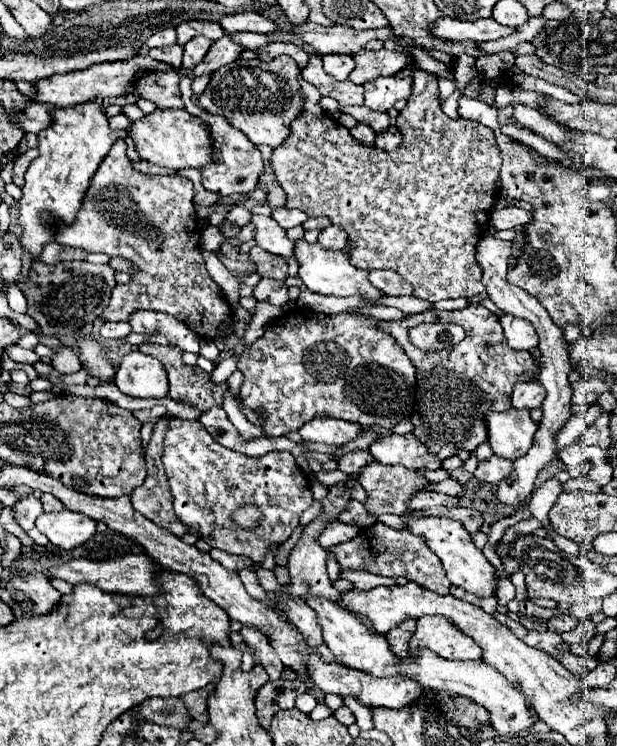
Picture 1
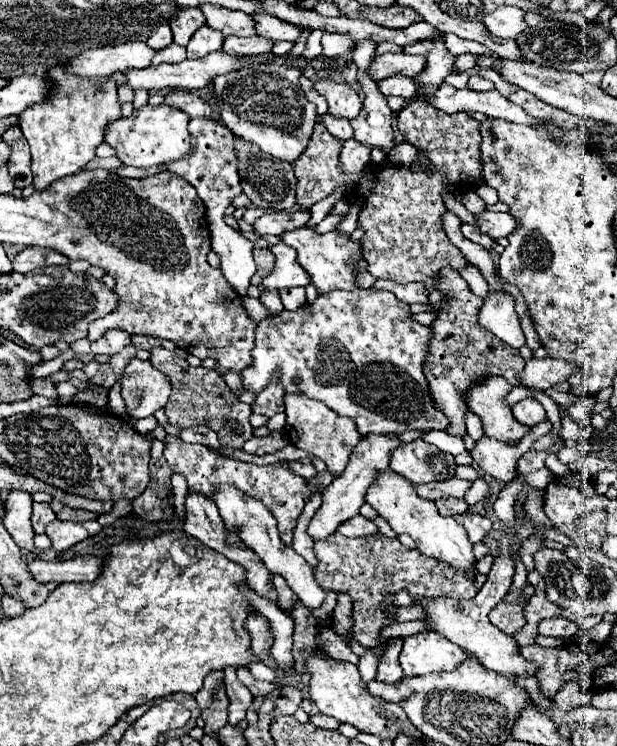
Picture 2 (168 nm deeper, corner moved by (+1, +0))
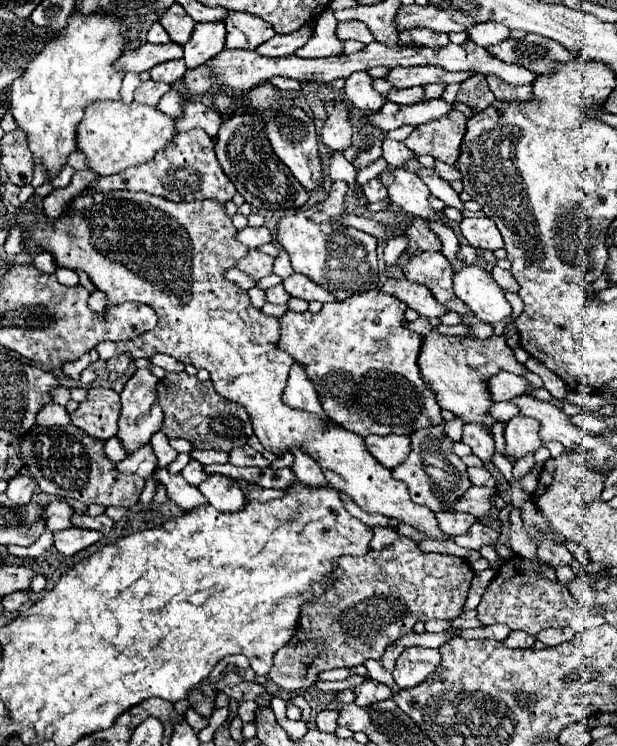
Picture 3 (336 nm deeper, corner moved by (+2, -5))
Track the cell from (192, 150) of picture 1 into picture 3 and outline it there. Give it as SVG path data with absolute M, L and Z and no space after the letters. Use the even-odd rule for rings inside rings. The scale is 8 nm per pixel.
M94 101L86 107L82 123L78 125L76 145L78 151L86 155L86 165L96 175L114 175L130 165L150 161L158 149L164 149L172 137L174 121L162 111L132 101L130 105L122 101Z

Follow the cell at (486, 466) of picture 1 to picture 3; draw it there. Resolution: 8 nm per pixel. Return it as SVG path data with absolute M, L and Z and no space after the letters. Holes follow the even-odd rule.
M466 423L462 433L462 443L470 445L474 455L482 461L490 461L494 455L494 437L492 431L486 429L482 423Z

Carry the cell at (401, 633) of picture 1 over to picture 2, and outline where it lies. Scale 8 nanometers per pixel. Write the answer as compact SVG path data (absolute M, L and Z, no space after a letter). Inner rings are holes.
M391 638L387 642L387 650L379 662L379 668L377 668L377 680L381 682L387 682L387 684L393 684L397 680L403 678L403 670L401 670L401 664L399 664L399 654L401 654L401 646L403 646L403 638Z

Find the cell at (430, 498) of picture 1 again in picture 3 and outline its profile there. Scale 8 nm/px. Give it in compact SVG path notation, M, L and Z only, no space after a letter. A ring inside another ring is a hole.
M456 511L436 513L436 519L438 519L438 527L440 527L446 535L450 535L450 537L468 533L468 529L476 523L476 519L470 517L468 513L456 513Z

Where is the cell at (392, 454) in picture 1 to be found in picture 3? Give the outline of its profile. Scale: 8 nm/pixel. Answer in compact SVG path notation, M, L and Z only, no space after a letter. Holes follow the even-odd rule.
M444 421L440 425L440 441L436 435L436 429L418 429L418 433L412 435L412 451L406 457L404 463L400 463L396 469L392 469L394 479L406 483L412 501L426 505L432 513L440 511L452 511L452 505L472 487L466 465L458 455L452 453L454 441L444 431Z

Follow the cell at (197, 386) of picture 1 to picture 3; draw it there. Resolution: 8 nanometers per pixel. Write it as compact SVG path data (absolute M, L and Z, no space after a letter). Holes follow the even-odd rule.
M186 371L168 373L158 381L158 403L164 411L162 433L168 439L182 437L190 441L194 449L218 449L230 453L232 449L246 445L252 435L250 417L242 405L220 397L212 387L212 381L200 381Z

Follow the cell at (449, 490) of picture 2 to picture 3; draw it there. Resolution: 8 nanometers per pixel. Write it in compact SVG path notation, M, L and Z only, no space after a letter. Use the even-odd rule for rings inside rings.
M472 487L466 491L466 497L462 497L462 501L458 501L458 505L454 505L456 511L460 513L470 513L476 519L488 515L488 511L492 509L490 499L496 495L496 489L490 487Z

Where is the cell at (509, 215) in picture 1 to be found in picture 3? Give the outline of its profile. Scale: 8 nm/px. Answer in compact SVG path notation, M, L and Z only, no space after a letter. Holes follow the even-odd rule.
M476 217L476 219L462 219L460 221L460 231L464 239L474 247L474 249L502 249L504 241L500 231L496 229L494 221L488 217Z

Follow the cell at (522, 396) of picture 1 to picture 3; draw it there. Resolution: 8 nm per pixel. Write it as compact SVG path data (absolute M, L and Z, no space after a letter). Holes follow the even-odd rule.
M512 417L506 427L506 453L510 459L518 461L528 453L536 453L542 445L538 437L538 421L526 417Z

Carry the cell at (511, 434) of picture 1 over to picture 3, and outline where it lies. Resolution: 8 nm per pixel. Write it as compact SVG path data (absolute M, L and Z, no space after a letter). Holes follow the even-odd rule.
M426 319L404 321L404 327L422 335L422 347L418 355L418 367L426 387L436 395L436 401L442 409L452 411L454 415L464 417L468 423L482 423L492 429L494 419L488 415L486 405L486 377L494 373L512 371L516 375L524 376L526 368L517 362L513 351L502 341L502 335L490 339L474 339L474 337L450 337L442 335L432 327Z

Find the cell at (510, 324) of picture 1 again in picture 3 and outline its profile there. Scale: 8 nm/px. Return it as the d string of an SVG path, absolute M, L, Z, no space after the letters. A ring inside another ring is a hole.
M462 267L456 271L454 295L464 301L478 319L486 323L498 323L512 313L512 307L506 301L500 285L482 267Z

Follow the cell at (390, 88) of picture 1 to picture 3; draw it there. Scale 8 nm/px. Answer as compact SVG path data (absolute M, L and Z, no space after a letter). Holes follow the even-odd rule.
M394 87L386 95L388 101L394 101L398 105L414 105L414 103L420 103L422 97L424 97L424 89L422 87L418 87L418 89L414 89L414 87L410 87L410 89L396 89Z

